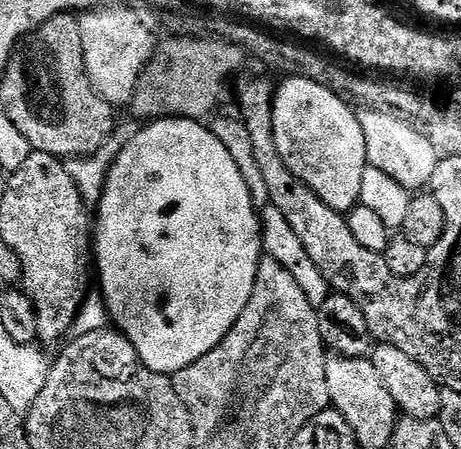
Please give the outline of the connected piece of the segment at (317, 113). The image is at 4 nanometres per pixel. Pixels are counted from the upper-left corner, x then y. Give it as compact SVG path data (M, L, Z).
M288 76L272 98L274 142L282 162L335 212L349 213L357 207L362 174L369 167L366 141L356 112L339 92L304 77Z

